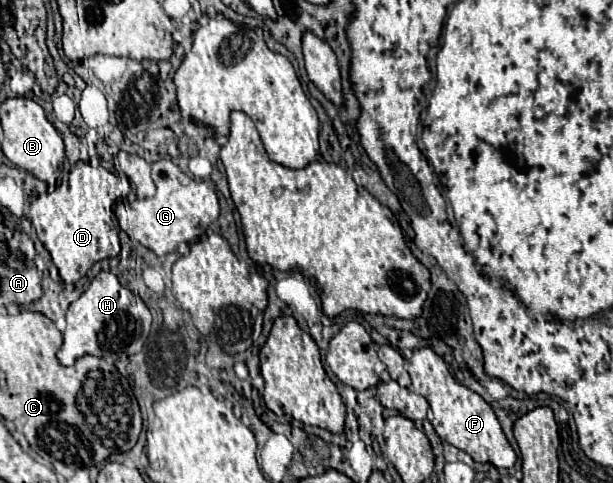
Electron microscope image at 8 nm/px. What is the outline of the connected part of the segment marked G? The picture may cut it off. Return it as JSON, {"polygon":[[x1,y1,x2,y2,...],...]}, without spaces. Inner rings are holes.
{"polygon":[[169,158,153,162,151,176,157,186,155,196,145,200,135,200,135,202,117,202,115,216,121,230,131,240,141,242,157,256,165,256,177,252,177,246,181,242,191,244,205,234,209,224,219,216,219,200,215,188,209,182,189,178]]}

